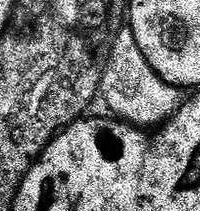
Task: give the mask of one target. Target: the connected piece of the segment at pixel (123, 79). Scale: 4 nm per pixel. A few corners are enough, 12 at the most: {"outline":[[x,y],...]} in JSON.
{"outline":[[128,26],[104,61],[99,96],[146,130],[171,119],[182,89],[155,74]]}

